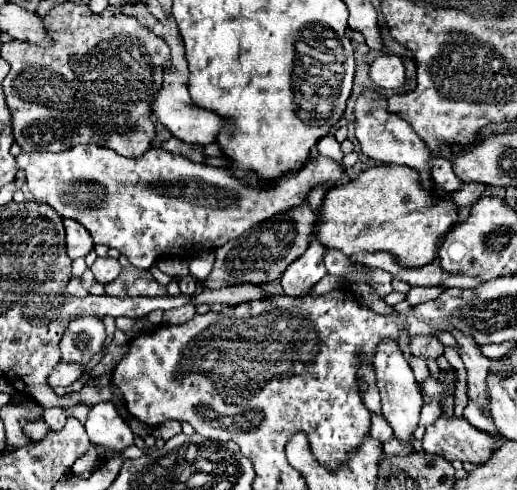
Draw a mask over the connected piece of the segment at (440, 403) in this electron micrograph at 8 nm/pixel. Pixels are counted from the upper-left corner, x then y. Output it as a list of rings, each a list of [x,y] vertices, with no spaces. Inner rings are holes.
[[[440,369],[440,379],[428,375],[424,381],[418,383],[424,401],[420,411],[420,425],[414,431],[418,449],[420,449],[424,429],[444,415],[444,401],[448,397],[448,391],[456,389],[456,377],[458,377],[456,369]]]

